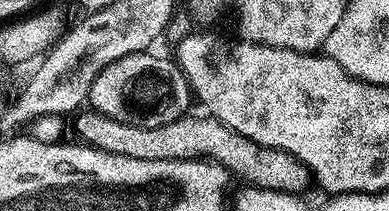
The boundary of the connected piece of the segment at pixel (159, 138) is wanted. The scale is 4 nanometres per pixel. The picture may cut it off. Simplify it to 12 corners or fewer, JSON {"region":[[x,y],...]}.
{"region":[[80,111],[76,137],[145,162],[210,158],[250,185],[303,194],[310,170],[207,114],[165,125]]}

